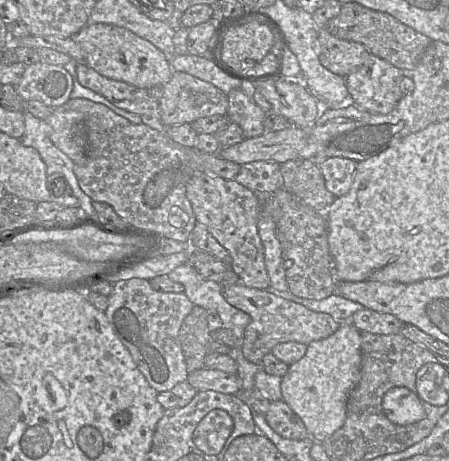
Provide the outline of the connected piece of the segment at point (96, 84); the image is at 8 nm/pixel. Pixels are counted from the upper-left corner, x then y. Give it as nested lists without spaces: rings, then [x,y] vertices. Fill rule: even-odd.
[[[85,63],[77,64],[76,75],[82,86],[102,95],[118,108],[137,114],[144,125],[166,133],[166,127],[161,122],[159,113],[163,86],[138,88],[102,76]]]

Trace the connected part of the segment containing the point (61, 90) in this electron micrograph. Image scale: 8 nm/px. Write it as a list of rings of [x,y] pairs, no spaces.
[[[38,62],[26,68],[15,87],[25,102],[38,100],[54,109],[70,99],[73,80],[63,66]]]

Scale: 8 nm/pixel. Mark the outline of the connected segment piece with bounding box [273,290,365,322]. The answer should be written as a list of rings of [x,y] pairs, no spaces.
[[[289,290],[285,292],[273,292],[285,299],[301,304],[312,311],[330,314],[340,322],[351,321],[355,312],[365,308],[362,304],[347,299],[337,292],[322,300],[300,298],[293,295]]]

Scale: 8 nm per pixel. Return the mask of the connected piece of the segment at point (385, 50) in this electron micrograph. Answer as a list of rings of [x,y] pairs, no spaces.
[[[355,2],[342,4],[340,13],[328,21],[326,29],[336,38],[362,44],[372,55],[386,60],[404,73],[416,67],[431,42],[428,37],[390,14],[371,10]]]

